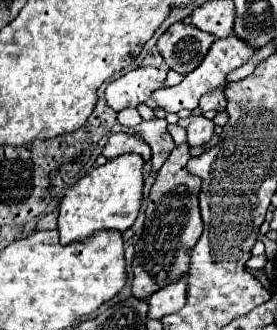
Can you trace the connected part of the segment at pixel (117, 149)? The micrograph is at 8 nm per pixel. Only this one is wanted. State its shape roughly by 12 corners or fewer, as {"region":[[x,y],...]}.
{"region":[[112,134],[104,146],[108,160],[136,152],[150,160],[150,146],[138,136]]}

